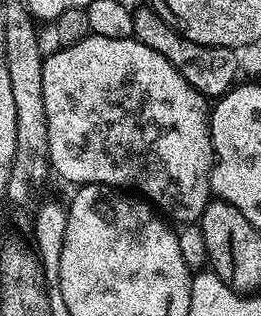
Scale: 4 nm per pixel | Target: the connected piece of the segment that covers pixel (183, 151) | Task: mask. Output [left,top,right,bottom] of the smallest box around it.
[42,34,215,223]

